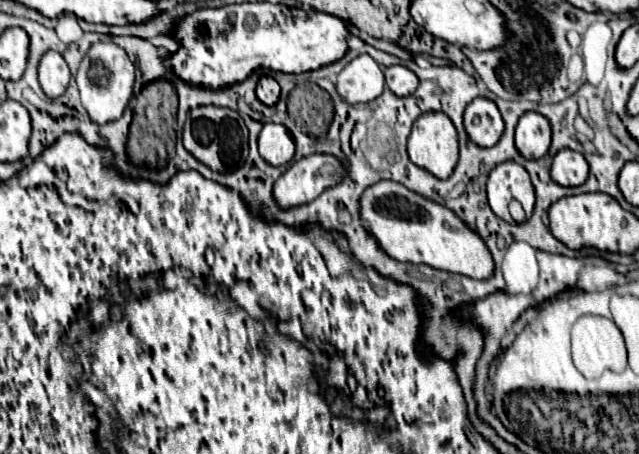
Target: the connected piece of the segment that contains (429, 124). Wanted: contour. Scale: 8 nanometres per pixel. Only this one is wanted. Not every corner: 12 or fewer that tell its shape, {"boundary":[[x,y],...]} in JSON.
{"boundary":[[424,113],[408,137],[410,161],[438,179],[458,163],[444,113]]}

